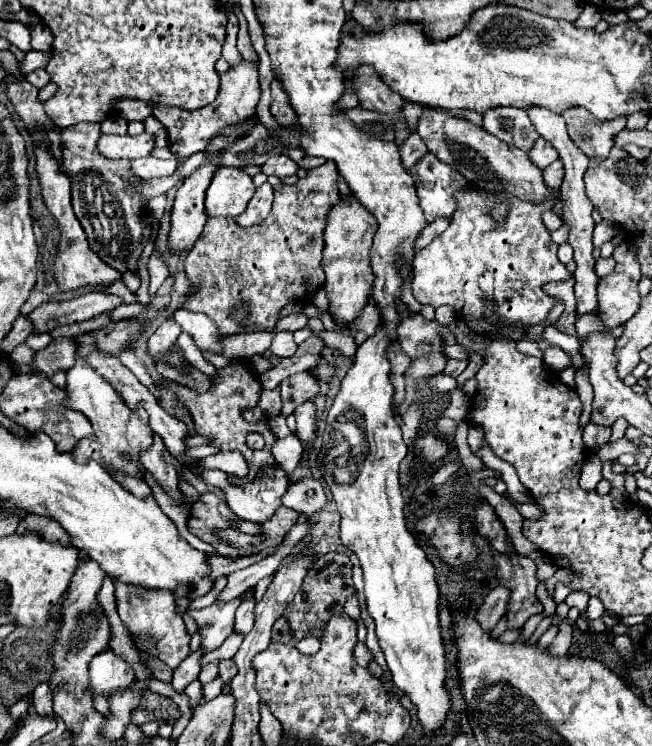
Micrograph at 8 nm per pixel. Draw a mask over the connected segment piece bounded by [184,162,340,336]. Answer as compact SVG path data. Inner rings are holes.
M326 162L324 166L310 168L310 170L308 170L308 176L302 178L302 180L298 180L298 182L292 184L292 186L286 186L286 184L274 186L274 208L272 208L270 216L268 216L264 222L260 222L260 224L256 224L256 226L252 226L252 228L240 228L234 220L226 220L226 218L208 218L202 236L198 238L198 242L194 244L192 252L186 256L186 262L184 262L188 280L190 280L190 288L192 288L192 296L186 300L184 308L190 310L190 312L204 312L206 316L210 316L210 318L218 324L218 330L220 330L222 334L230 336L230 334L238 334L238 332L244 332L244 330L254 332L254 330L262 330L262 328L272 328L274 322L276 322L276 318L278 318L278 312L280 312L290 300L300 300L300 302L308 304L308 302L310 302L310 294L316 292L318 288L322 288L322 284L324 284L324 280L326 280L324 270L322 270L322 264L320 264L320 262L322 262L322 250L324 250L324 238L322 238L322 236L324 236L324 226L326 226L326 214L328 214L328 210L340 200L336 180L338 180L338 168L336 168L336 164L334 164L334 162ZM238 302L248 302L248 304L250 304L250 322L248 322L248 324L236 324L234 318L232 318L232 310L230 310L230 308L236 306Z

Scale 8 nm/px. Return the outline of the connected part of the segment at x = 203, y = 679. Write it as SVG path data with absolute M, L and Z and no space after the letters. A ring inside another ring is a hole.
M216 660L216 661L209 663L205 667L202 667L199 673L199 677L198 677L199 681L202 684L209 683L218 677L219 662L220 660Z

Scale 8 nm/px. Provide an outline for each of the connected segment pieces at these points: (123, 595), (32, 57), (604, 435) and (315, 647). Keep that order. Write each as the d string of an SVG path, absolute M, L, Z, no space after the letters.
M114 582L116 586L116 600L118 600L118 614L128 626L132 634L136 634L136 642L144 648L146 654L156 656L158 660L166 662L172 670L190 654L190 636L184 628L182 616L176 610L174 594L172 592L154 592L154 588L144 588L138 592L138 588L130 588L130 584Z
M32 50L32 52L26 54L26 58L22 62L22 68L24 68L24 72L34 72L38 68L44 68L48 64L48 60L50 60L50 52Z
M589 422L583 430L582 438L590 454L596 453L603 445L608 443L611 433L610 426L599 426Z
M304 638L296 644L296 648L302 652L302 654L316 654L320 650L320 640L318 638Z

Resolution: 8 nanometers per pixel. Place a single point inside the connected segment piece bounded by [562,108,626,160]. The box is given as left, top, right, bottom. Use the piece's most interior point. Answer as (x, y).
(595, 138)

